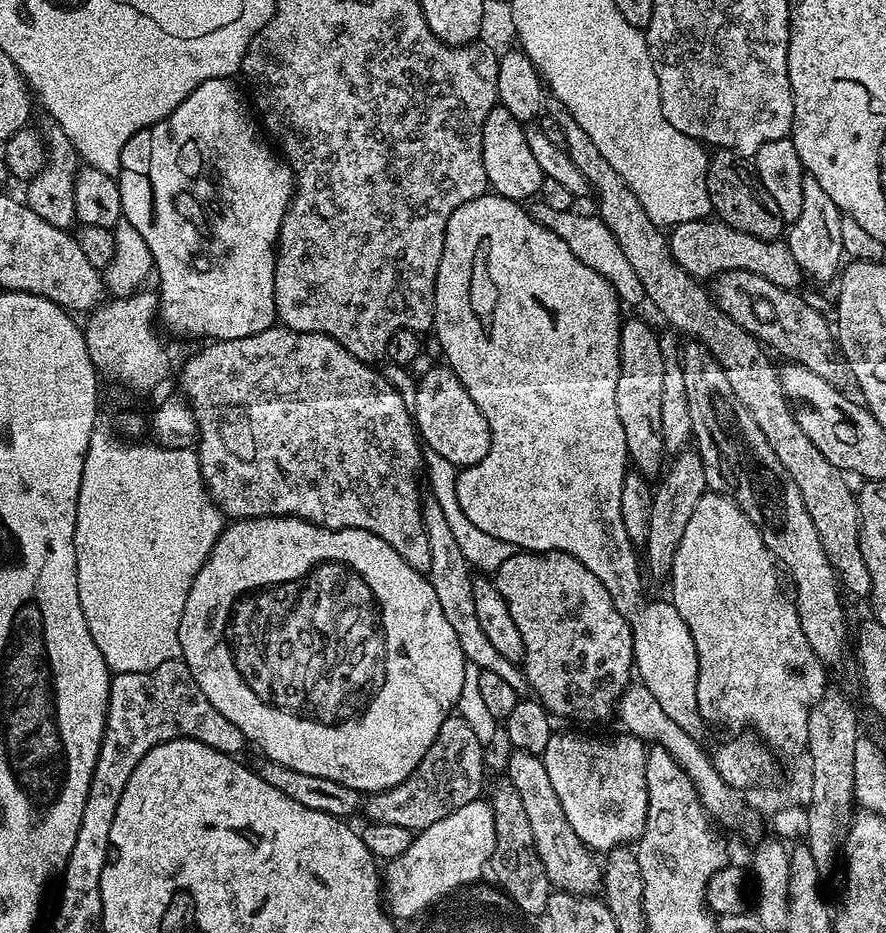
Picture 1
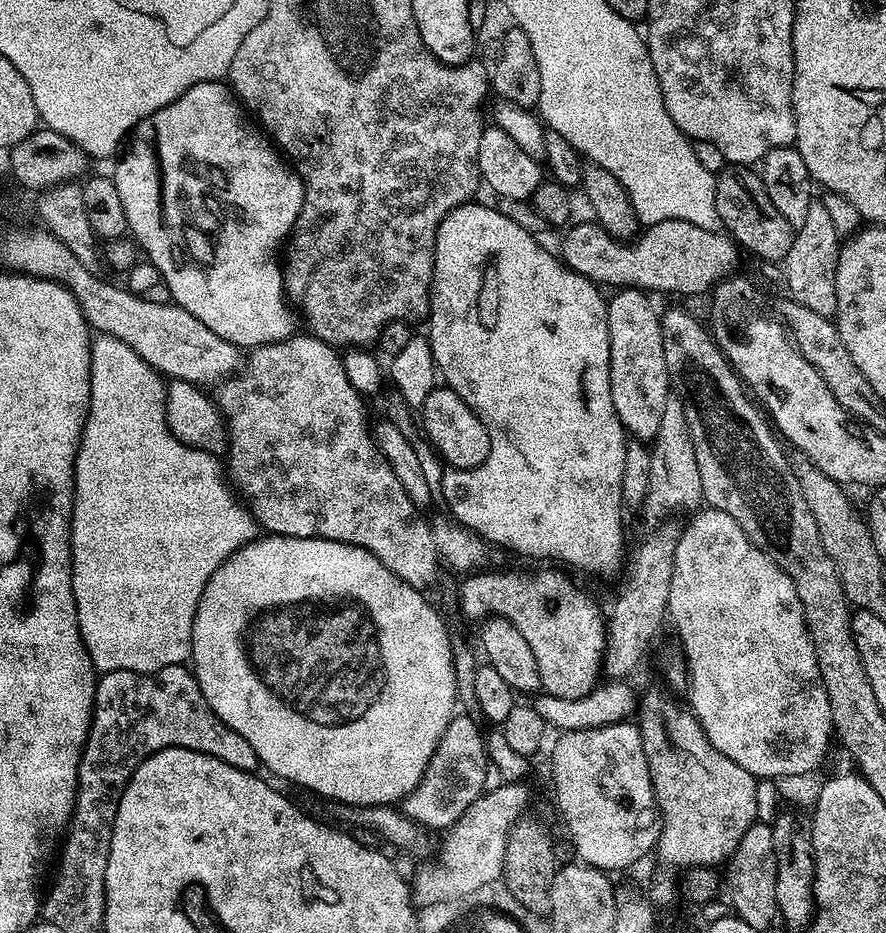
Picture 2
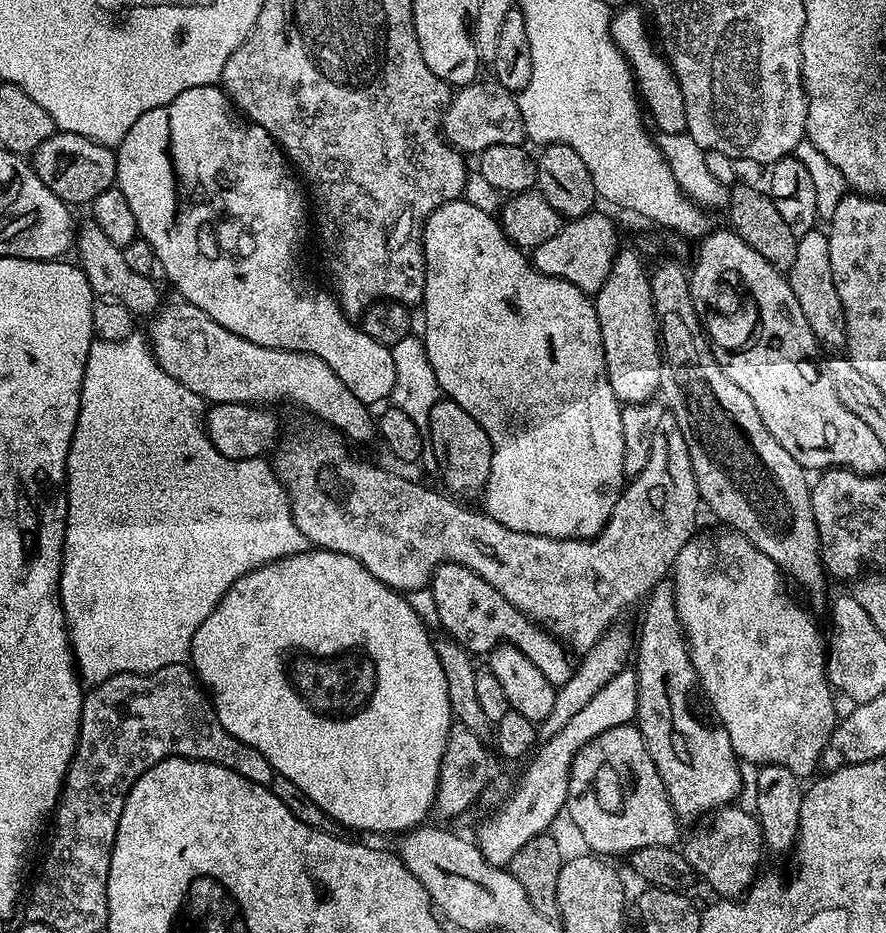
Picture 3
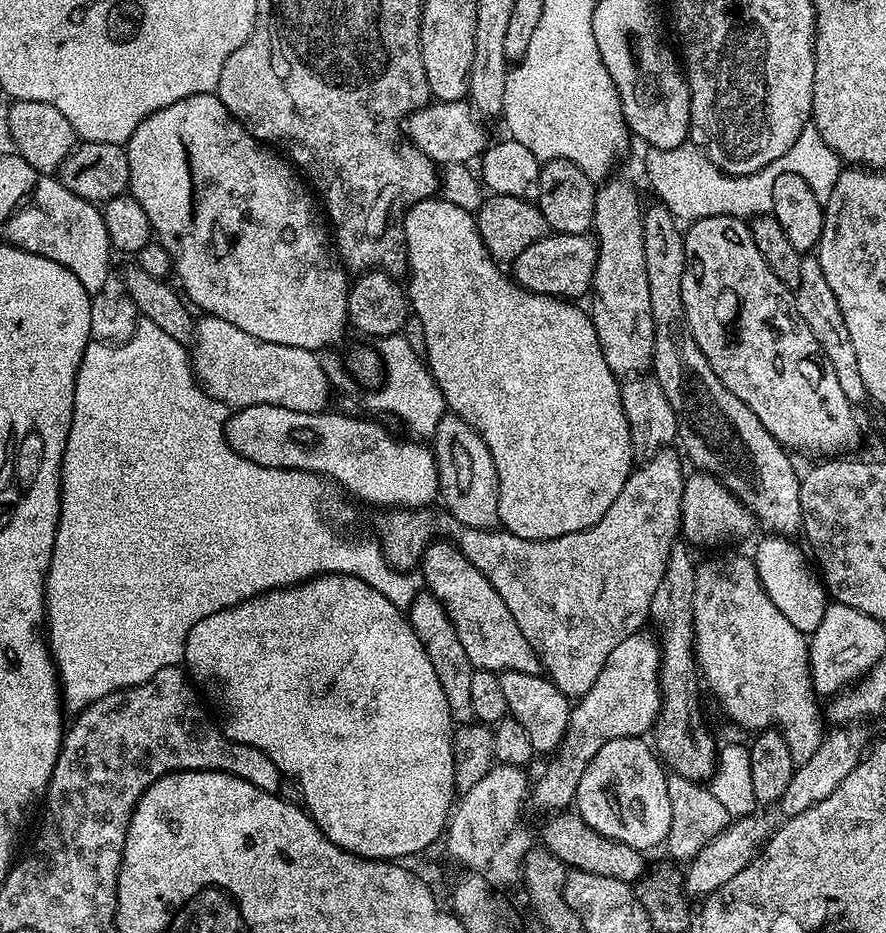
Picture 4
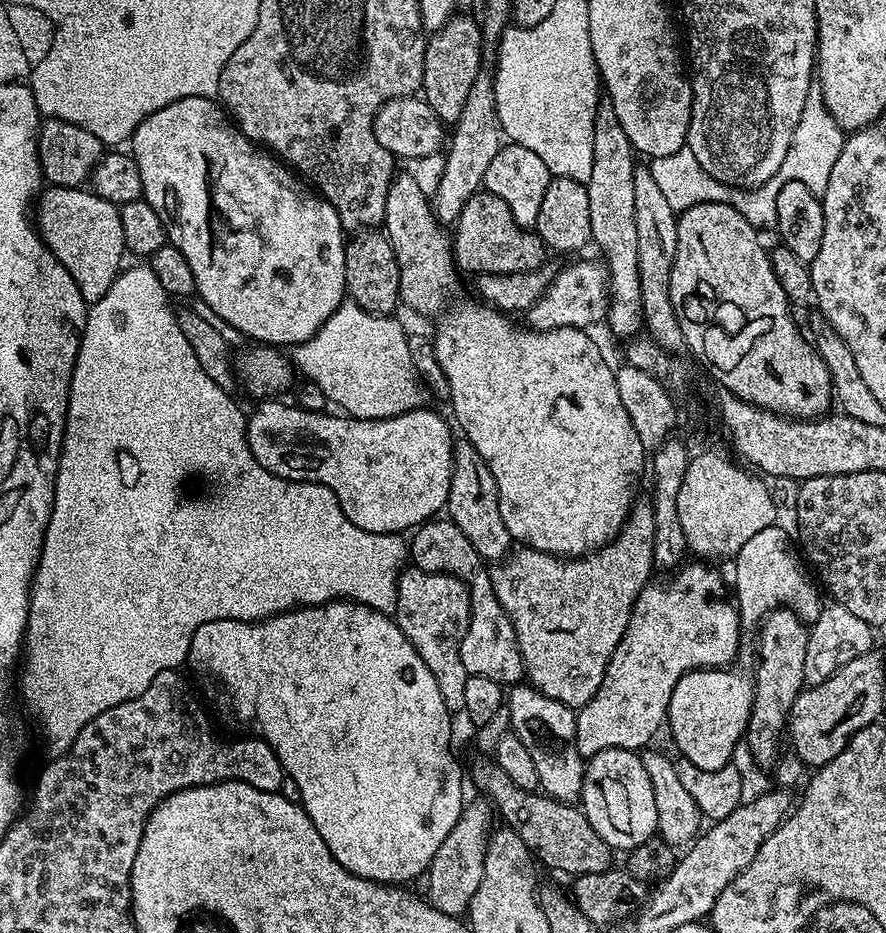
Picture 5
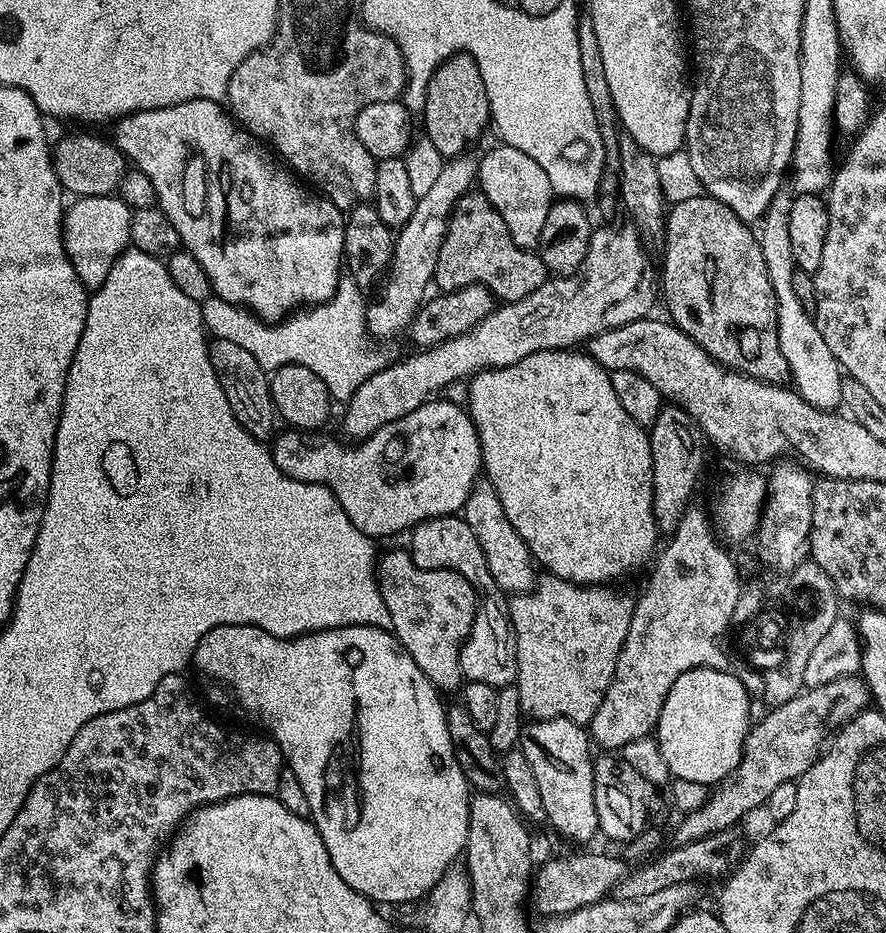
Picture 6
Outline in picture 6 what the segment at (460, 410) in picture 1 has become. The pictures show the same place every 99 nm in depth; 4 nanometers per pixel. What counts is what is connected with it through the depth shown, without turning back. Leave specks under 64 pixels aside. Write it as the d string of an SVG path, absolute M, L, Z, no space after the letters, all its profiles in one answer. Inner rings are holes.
M487 478L476 481L472 487L470 498L462 509L462 519L474 538L478 538L478 546L482 546L482 554L486 554L486 566L494 578L496 587L505 594L531 592L536 587L538 565L532 558L532 551L526 546L522 534L510 526L510 518L506 518L506 510L502 510L502 498L498 498L498 490Z

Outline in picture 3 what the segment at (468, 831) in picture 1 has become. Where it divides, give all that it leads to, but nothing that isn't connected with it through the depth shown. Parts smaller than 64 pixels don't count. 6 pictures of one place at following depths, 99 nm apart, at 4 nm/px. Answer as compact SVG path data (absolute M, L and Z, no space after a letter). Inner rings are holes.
M625 670L615 674L614 678L610 679L610 682L607 682L582 710L571 713L565 719L568 721L545 744L543 741L531 753L530 759L523 765L524 773L521 774L512 797L502 801L500 809L481 826L480 840L478 839L480 853L494 866L503 868L511 865L514 854L518 854L518 850L526 842L530 842L530 838L545 835L551 829L548 827L565 811L572 763L582 750L582 746L598 738L598 734L606 734L606 730L633 723L636 720L637 710L636 673Z

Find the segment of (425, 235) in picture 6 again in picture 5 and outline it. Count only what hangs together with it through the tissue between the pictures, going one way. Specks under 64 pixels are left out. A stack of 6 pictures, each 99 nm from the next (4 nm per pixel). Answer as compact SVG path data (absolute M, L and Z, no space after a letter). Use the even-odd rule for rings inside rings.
M481 70L474 78L474 86L470 86L470 95L466 98L462 114L451 129L450 139L446 144L448 157L444 160L444 173L440 176L436 193L431 193L430 196L432 210L436 213L437 220L445 226L455 225L456 219L462 214L462 206L466 206L466 202L475 192L481 191L490 161L506 143L504 129L500 127L496 109L495 85L493 73Z

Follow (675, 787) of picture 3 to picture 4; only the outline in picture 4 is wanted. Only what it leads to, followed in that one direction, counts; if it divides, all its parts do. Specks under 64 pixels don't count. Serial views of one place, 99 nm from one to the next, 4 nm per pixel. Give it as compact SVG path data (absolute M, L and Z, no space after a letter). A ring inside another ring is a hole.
M677 542L670 550L666 572L662 574L662 582L658 582L658 590L654 590L654 602L650 602L648 611L651 623L656 623L660 645L660 713L654 725L654 748L675 775L695 782L708 782L716 769L718 743L708 733L704 716L700 713L702 676L694 651L696 631L692 629L697 561L692 560L688 550L689 545L684 542Z

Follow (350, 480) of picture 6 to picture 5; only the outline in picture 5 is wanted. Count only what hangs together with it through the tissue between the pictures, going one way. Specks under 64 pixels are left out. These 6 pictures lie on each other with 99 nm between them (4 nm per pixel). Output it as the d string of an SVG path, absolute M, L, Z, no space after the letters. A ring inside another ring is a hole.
M261 399L247 417L250 450L270 474L324 484L340 499L346 518L354 526L374 534L404 534L445 511L454 471L453 425L431 412L431 407L415 408L400 416L387 416L385 420L355 420L350 415L331 416L328 410L312 411L280 400Z

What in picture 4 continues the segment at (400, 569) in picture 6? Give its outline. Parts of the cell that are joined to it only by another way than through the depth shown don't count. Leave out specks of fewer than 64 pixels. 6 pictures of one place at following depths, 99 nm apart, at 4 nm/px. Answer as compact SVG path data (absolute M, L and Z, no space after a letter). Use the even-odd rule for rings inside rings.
M421 590L416 593L414 602L406 609L408 625L418 634L422 646L426 650L426 658L430 658L430 666L434 666L434 674L438 674L438 682L442 686L442 694L446 694L446 706L450 706L450 714L457 725L471 724L474 717L470 710L470 678L473 674L470 658L466 658L466 650L458 638L458 630L454 630L454 622L446 614L442 602L434 598L431 592Z

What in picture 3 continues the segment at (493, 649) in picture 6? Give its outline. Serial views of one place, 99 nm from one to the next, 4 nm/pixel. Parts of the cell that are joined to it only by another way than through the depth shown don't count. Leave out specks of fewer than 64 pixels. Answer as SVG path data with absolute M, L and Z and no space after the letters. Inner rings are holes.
M440 564L432 575L430 590L434 594L435 604L438 605L439 627L444 628L443 631L468 649L469 653L487 654L499 644L512 644L518 650L522 650L522 654L526 654L526 658L530 658L530 662L534 662L534 666L538 666L538 670L542 670L542 674L546 674L546 678L550 678L552 684L561 686L571 678L574 664L568 661L569 649L555 636L551 636L546 629L535 624L529 616L520 613L506 598L502 598L502 594L498 594L498 590L494 590L494 586L490 586L490 582L474 574L474 570L461 564Z

